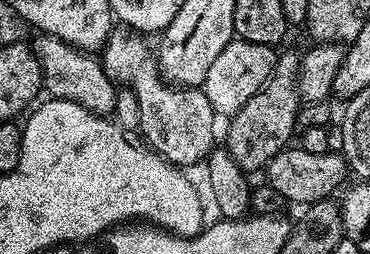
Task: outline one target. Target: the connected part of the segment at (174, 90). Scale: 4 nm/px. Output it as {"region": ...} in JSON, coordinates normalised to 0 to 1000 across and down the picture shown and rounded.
{"region":[[[362,118],[303,122],[286,181],[273,197],[273,248],[284,291],[295,311],[308,315],[314,335],[332,343],[335,331],[365,374],[365,394],[376,406],[376,504],[389,535],[384,547],[405,579],[416,583],[432,614],[446,618],[454,638],[497,669],[514,665],[514,646],[546,650],[570,610],[570,587],[586,567],[581,551],[586,461],[576,417],[565,417],[565,386],[554,386],[546,343],[500,346],[443,315],[441,287],[430,280],[430,244],[411,177],[405,189],[386,157],[395,154]]]}

